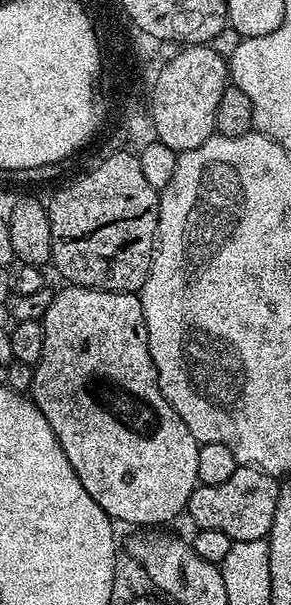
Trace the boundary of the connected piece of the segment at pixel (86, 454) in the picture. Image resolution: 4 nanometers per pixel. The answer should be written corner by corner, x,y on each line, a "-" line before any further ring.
66,284
66,285
63,285
63,287
64,287
64,288
63,288
63,290
62,290
62,291
61,291
61,290
60,290
60,289
59,289
59,290
58,290
58,291
57,291
57,293
55,293
55,295
54,295
54,299
53,299
53,300
52,300
52,302
51,302
51,303
50,303
50,304
49,304
49,305
48,305
48,310
47,310
47,312
46,312
46,314
45,314
45,315
44,315
44,316
43,316
43,317
42,317
42,319
40,319
40,321
41,321
41,324
42,324
42,328
43,328
43,354
42,354
42,355
41,355
41,356
40,356
40,358
39,358
39,360
38,360
38,363
37,363
37,365
35,365
35,366
34,366
34,367
33,367
33,374
34,374
34,382
33,382
33,387
32,387
32,401
33,401
33,403
34,403
34,405
35,405
35,406
37,406
37,408
38,408
38,411
39,411
39,412
41,412
41,414
42,414
42,415
43,415
43,416
44,416
44,417
45,417
45,418
46,418
46,419
47,419
47,420
48,420
48,424
49,424
49,425
50,425
50,427
51,427
51,428
52,428
52,432
56,432
56,440
60,440
60,448
64,448
64,456
68,456
68,464
72,464
72,468
73,468
73,469
74,469
74,471
75,471
75,472
76,472
76,476
77,476
77,477
78,477
78,479
79,479
79,480
80,480
80,484
84,484
84,492
88,492
88,496
92,496
92,500
96,500
96,504
100,504
100,508
104,508
104,512
105,512
105,513
106,513
106,514
107,514
107,516
109,516
109,517
110,517
110,518
111,518
111,520
113,520
113,521
114,521
114,522
115,522
115,523
118,523
118,524
121,524
121,522
127,522
127,524
128,524
128,525
130,525
130,526
138,526
138,527
134,527
134,528
158,528
158,527
161,527
161,526
158,526
158,525
160,525
160,524
161,524
161,522
170,522
170,521
172,521
172,520
173,520
173,518
174,518
174,517
176,517
176,516
177,516
177,514
178,514
178,513
179,513
179,514
180,514
180,515
181,515
181,514
182,514
182,513
183,513
183,511
185,511
185,509
186,509
186,505
187,505
187,504
188,504
188,500
189,500
189,499
190,499
190,497
191,497
191,496
192,496
192,492
193,492
193,491
194,491
194,487
195,487
195,486
197,486
197,485
199,485
199,481
198,481
198,473
197,473
197,472
196,472
196,456
197,456
197,455
198,455
198,448
199,448
199,445
200,445
200,444
199,444
199,442
197,442
197,440
195,440
195,438
194,438
194,437
193,437
193,436
192,436
192,432
188,432
188,424
184,424
184,420
180,420
180,416
179,416
179,415
178,415
178,413
176,413
176,411
174,411
174,409
173,409
173,408
172,408
172,404
168,404
168,400
167,400
167,399
166,399
166,397
165,397
165,396
164,396
164,395
163,395
163,394
162,394
162,390
161,390
161,389
160,389
160,388
159,388
159,387
158,387
158,373
157,373
157,372
156,372
156,368
155,368
155,367
154,367
154,361
153,361
153,360
152,360
152,356
151,356
151,355
150,355
150,345
149,345
149,344
148,344
148,332
147,332
147,331
146,331
146,321
145,321
145,320
144,320
144,312
143,312
143,311
142,311
142,300
141,300
141,297
139,297
139,295
138,295
138,294
137,294
137,293
134,293
134,292
119,292
119,291
116,291
116,290
93,290
93,289
92,289
92,288
91,288
91,287
90,287
90,286
76,286
76,285
73,285
73,284

